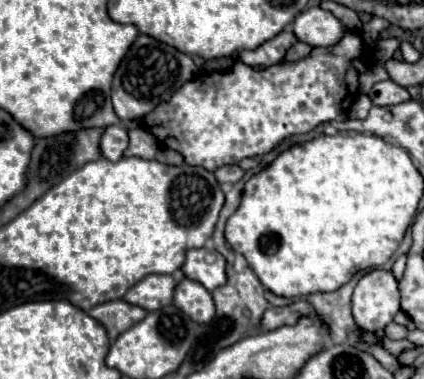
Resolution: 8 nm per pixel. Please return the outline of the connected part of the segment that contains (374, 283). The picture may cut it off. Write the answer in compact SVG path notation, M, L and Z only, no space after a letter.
M373 270L363 276L353 292L351 310L361 330L381 334L399 312L397 280L387 270Z

